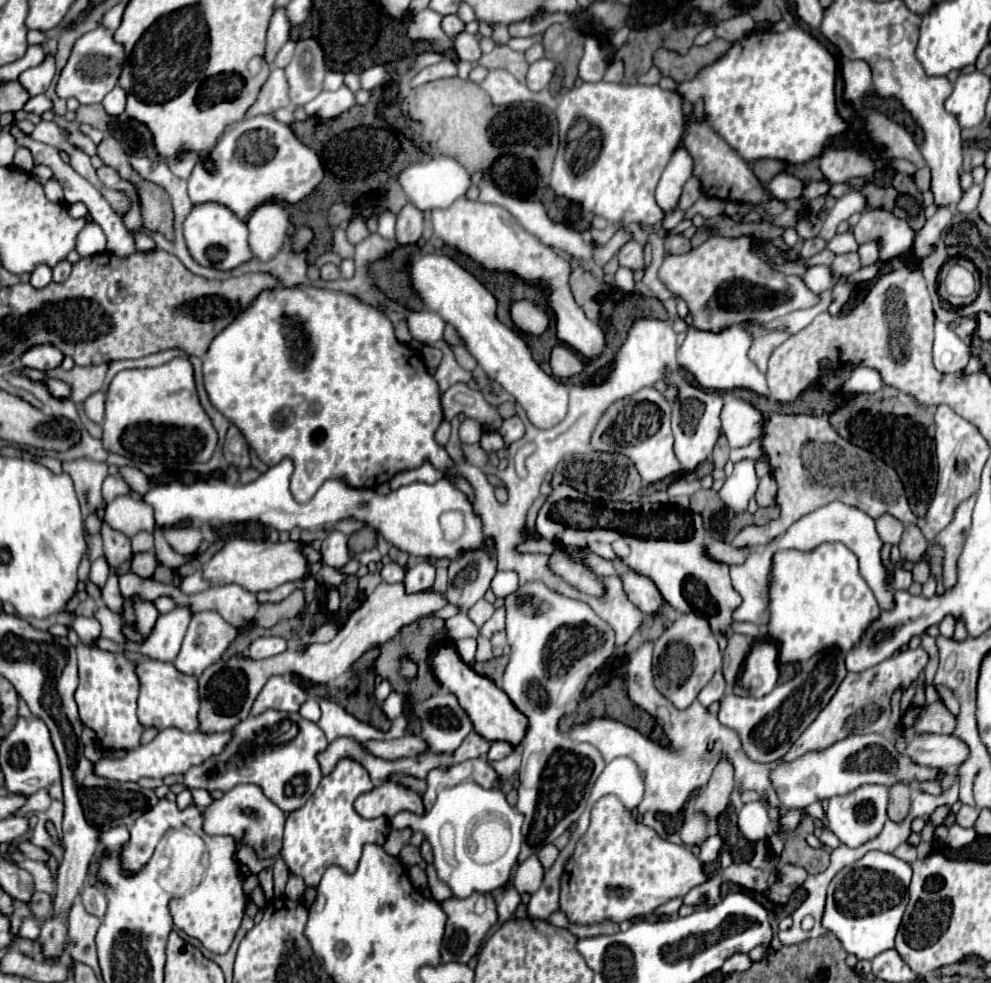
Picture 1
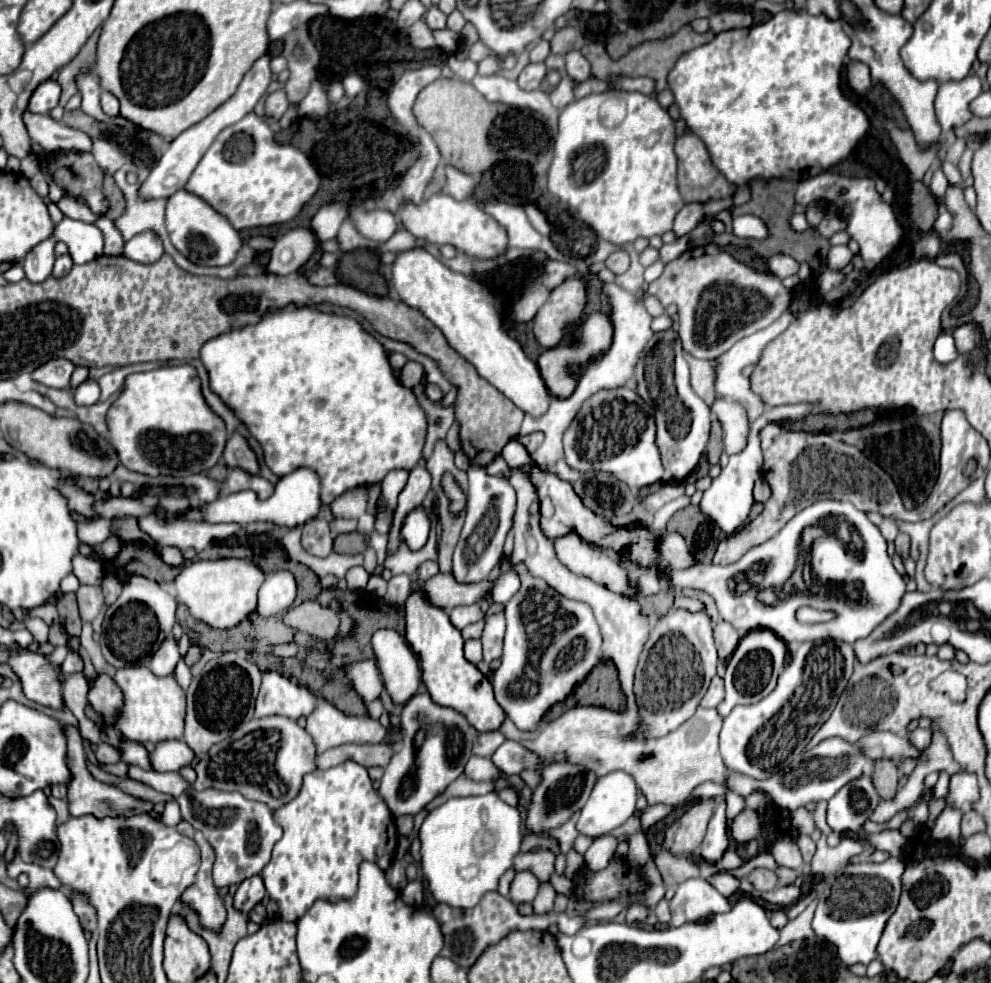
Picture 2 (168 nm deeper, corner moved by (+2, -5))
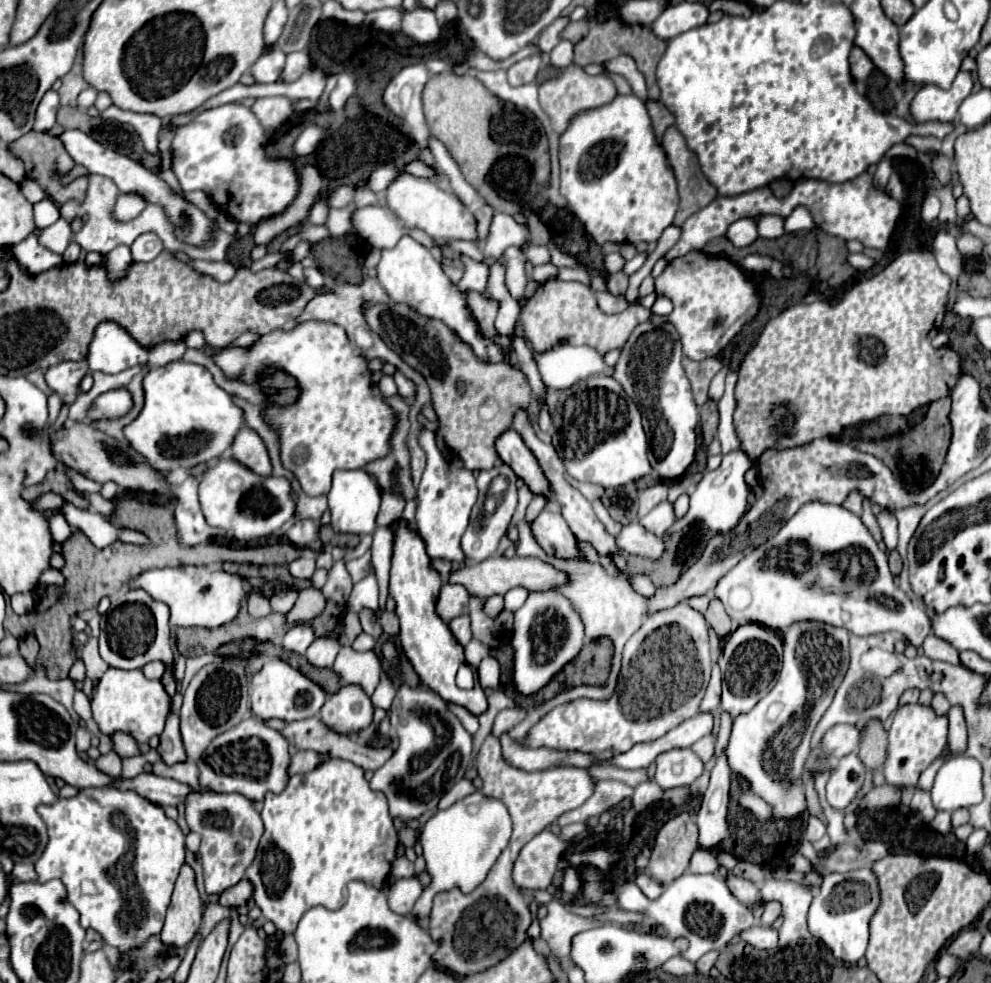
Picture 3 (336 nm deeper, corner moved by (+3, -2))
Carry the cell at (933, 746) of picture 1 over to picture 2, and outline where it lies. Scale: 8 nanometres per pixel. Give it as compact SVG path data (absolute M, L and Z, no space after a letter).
M871 732L869 736L863 736L857 746L861 748L861 752L865 752L865 756L869 756L869 760L879 760L879 758L921 758L923 754L917 752L905 736L893 734L893 732Z

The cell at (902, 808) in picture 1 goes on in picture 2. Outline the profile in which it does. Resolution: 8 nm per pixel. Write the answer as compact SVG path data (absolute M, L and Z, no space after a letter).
M875 760L871 766L873 786L883 798L891 798L897 792L899 782L899 768L897 760Z

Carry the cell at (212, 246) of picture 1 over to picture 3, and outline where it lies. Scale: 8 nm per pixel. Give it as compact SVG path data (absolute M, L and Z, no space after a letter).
M64 129L58 139L62 141L64 149L70 153L70 157L84 165L88 169L88 173L98 173L98 175L104 175L104 177L110 177L114 179L114 183L118 185L118 189L122 193L144 193L144 199L148 203L156 203L164 209L168 221L174 225L174 233L176 237L186 243L186 245L192 245L192 247L198 247L198 249L206 249L214 243L214 233L218 231L218 221L208 217L202 209L198 209L192 201L188 201L182 193L174 191L166 181L162 181L162 177L158 173L152 173L148 169L144 169L140 163L128 159L126 155L120 155L112 149L108 149L106 145L98 143L96 139L92 139L90 135L86 135L84 131L78 131L78 129Z

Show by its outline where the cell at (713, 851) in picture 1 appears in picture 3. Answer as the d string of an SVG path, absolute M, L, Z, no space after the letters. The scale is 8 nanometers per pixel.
M722 713L722 727L716 743L718 763L710 771L710 785L704 793L700 811L698 811L698 831L702 849L714 849L728 837L728 801L730 801L730 767L724 757L724 745L728 741L728 729L732 727L732 717Z

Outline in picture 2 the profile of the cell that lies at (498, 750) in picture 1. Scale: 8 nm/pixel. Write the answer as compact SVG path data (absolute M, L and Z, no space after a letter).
M505 740L491 760L505 774L521 774L523 770L539 770L543 766L543 758L539 754L515 740Z

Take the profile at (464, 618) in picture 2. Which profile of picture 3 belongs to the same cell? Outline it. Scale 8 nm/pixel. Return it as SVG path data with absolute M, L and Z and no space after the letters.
M444 583L440 589L438 603L436 603L436 613L444 621L452 621L454 617L468 613L468 601L470 601L470 595L466 593L466 589L462 585Z

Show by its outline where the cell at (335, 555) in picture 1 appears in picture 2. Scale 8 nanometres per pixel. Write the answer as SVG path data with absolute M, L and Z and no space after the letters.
M313 518L303 526L301 546L315 556L327 556L333 552L333 534L323 518Z

